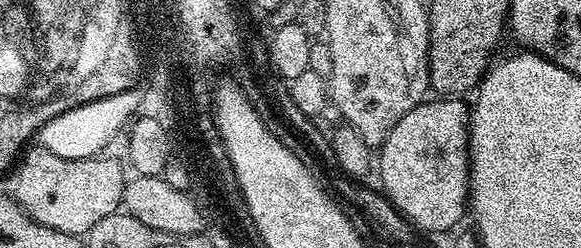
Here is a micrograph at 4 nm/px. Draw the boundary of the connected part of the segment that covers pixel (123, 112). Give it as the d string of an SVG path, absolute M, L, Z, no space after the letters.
M131 88L111 97L105 97L87 104L74 105L75 108L44 121L39 131L40 145L70 160L92 159L96 157L118 133L128 125L134 114L140 109L142 91Z

